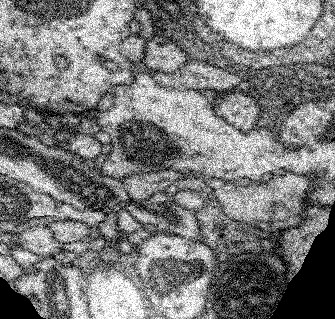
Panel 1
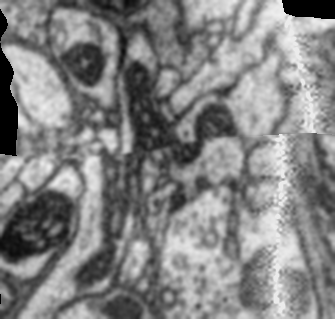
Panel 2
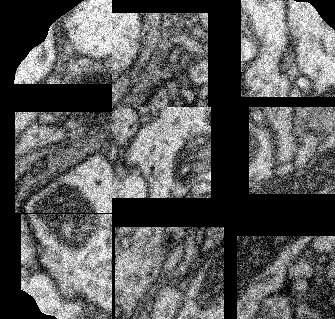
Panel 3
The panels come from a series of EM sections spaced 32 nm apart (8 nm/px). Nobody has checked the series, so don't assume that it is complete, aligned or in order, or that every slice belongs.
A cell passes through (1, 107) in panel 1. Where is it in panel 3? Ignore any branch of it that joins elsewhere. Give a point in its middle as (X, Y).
(168, 300)

